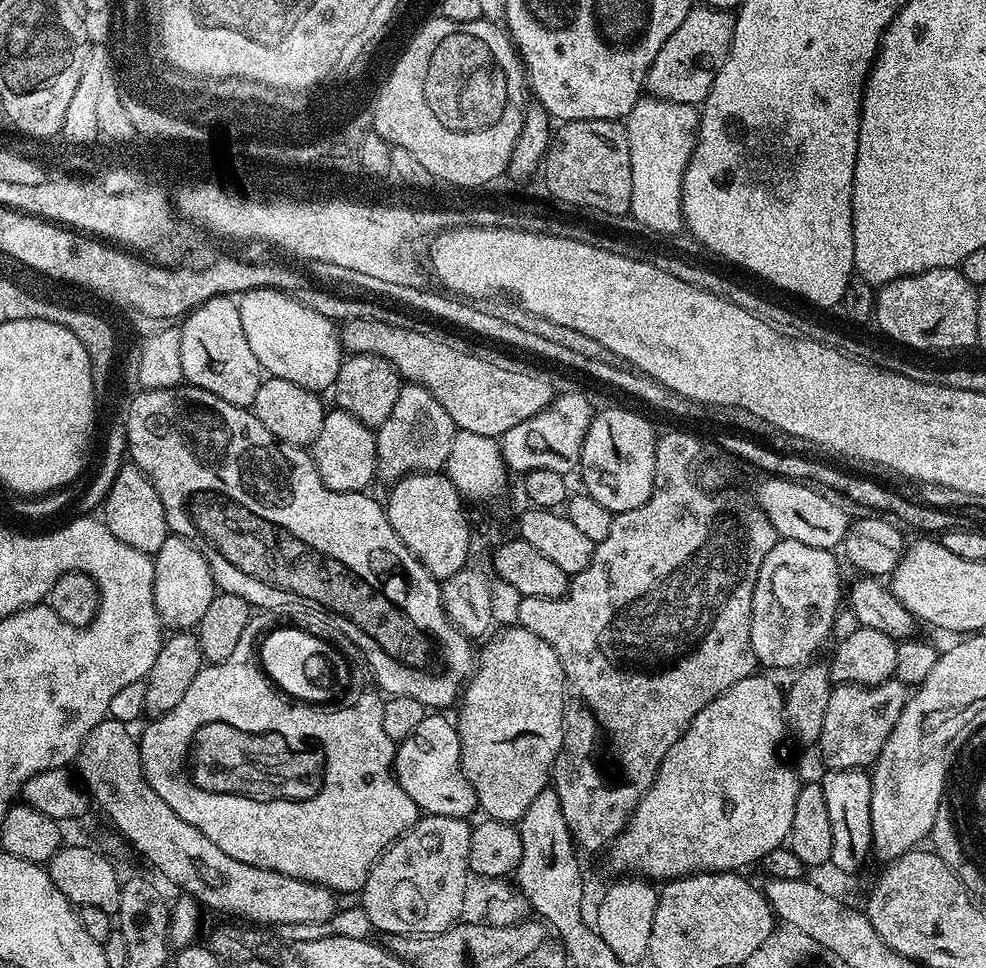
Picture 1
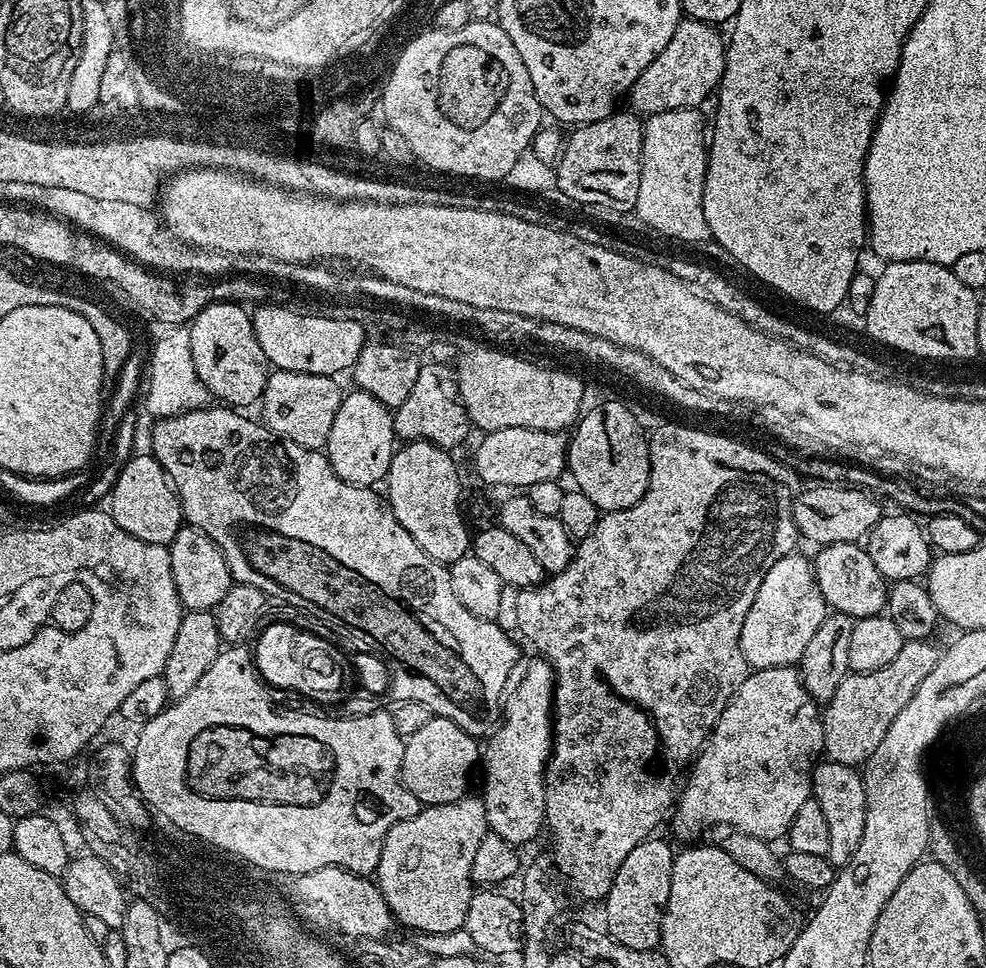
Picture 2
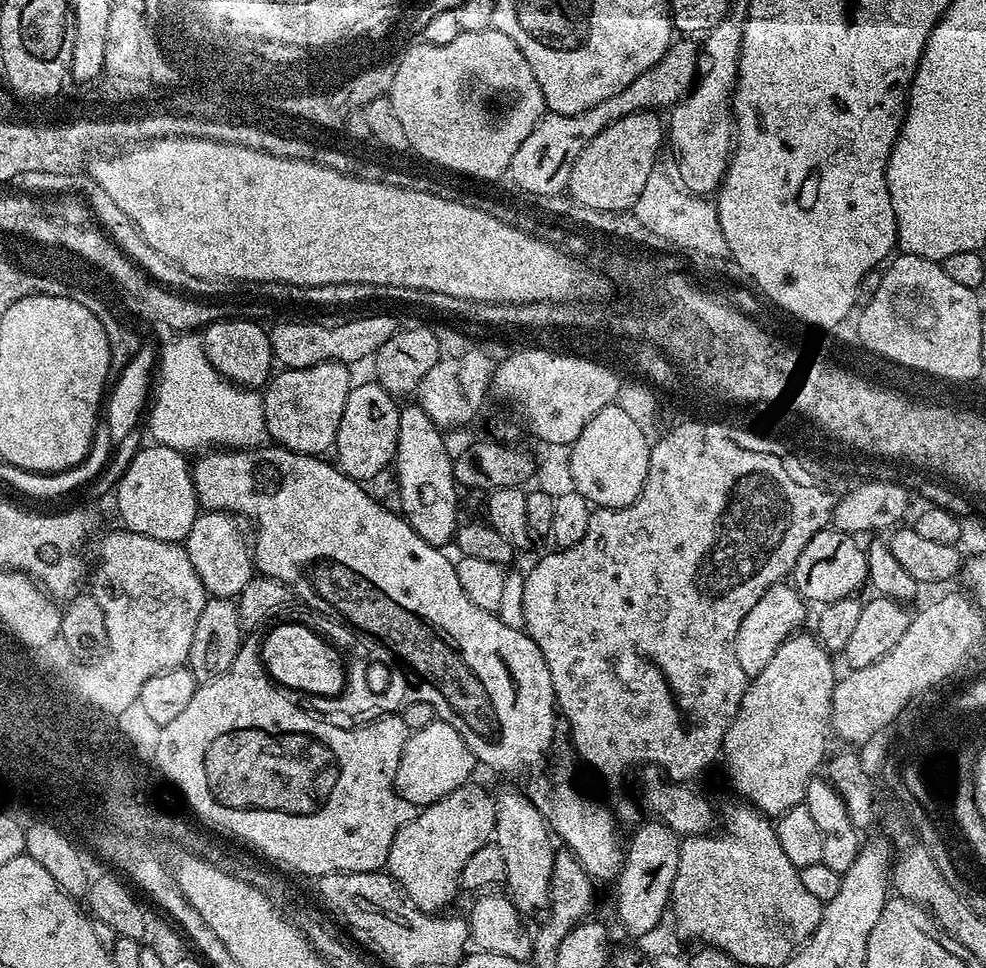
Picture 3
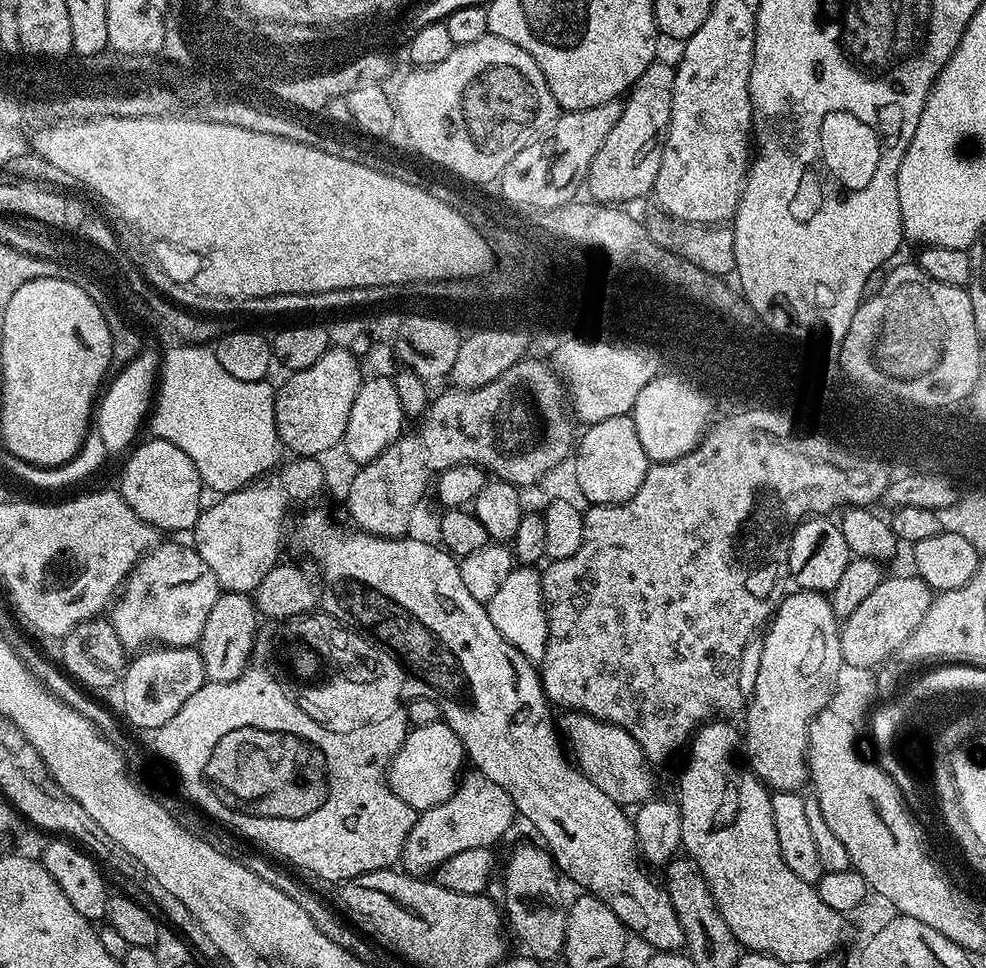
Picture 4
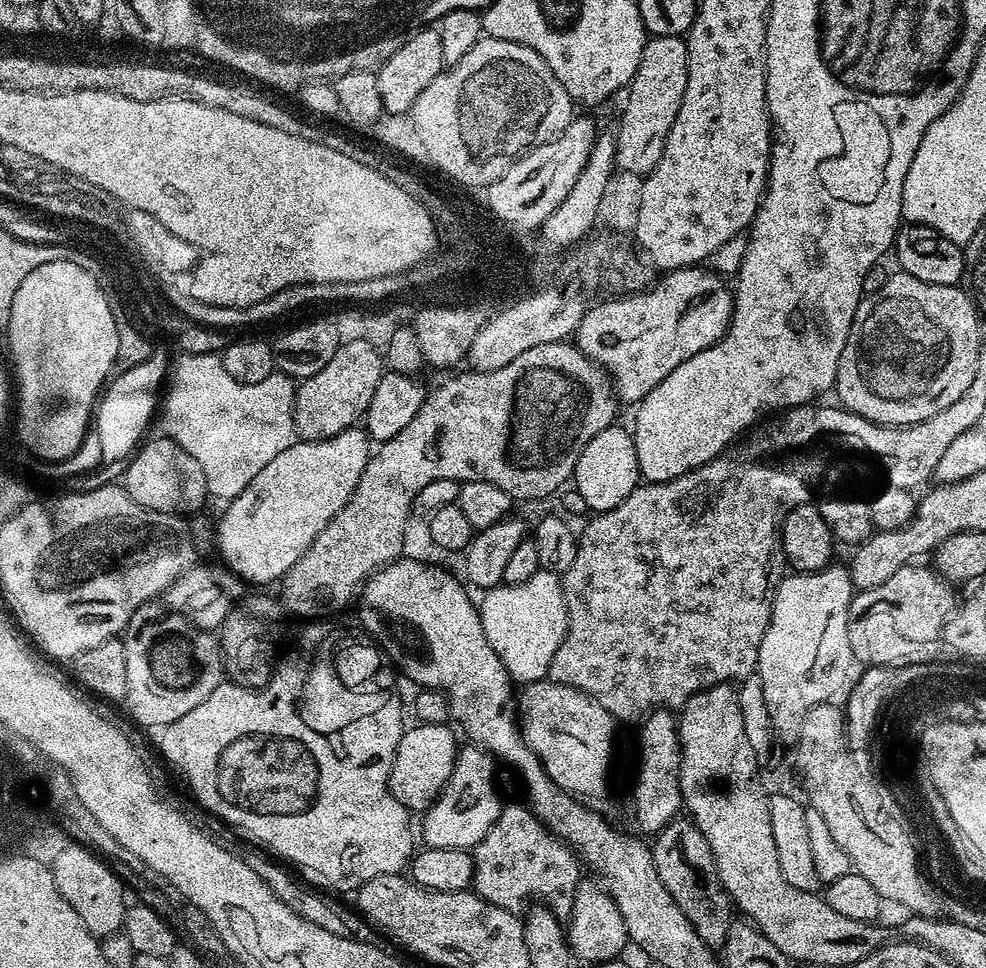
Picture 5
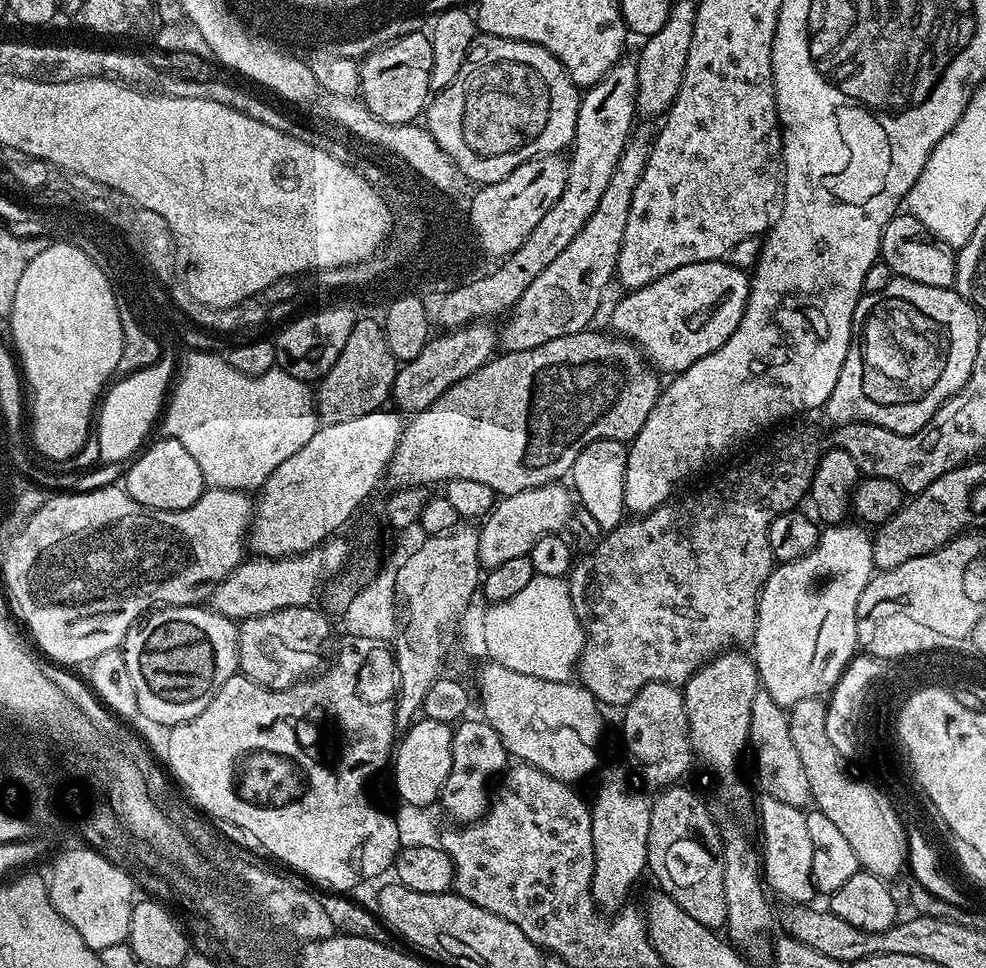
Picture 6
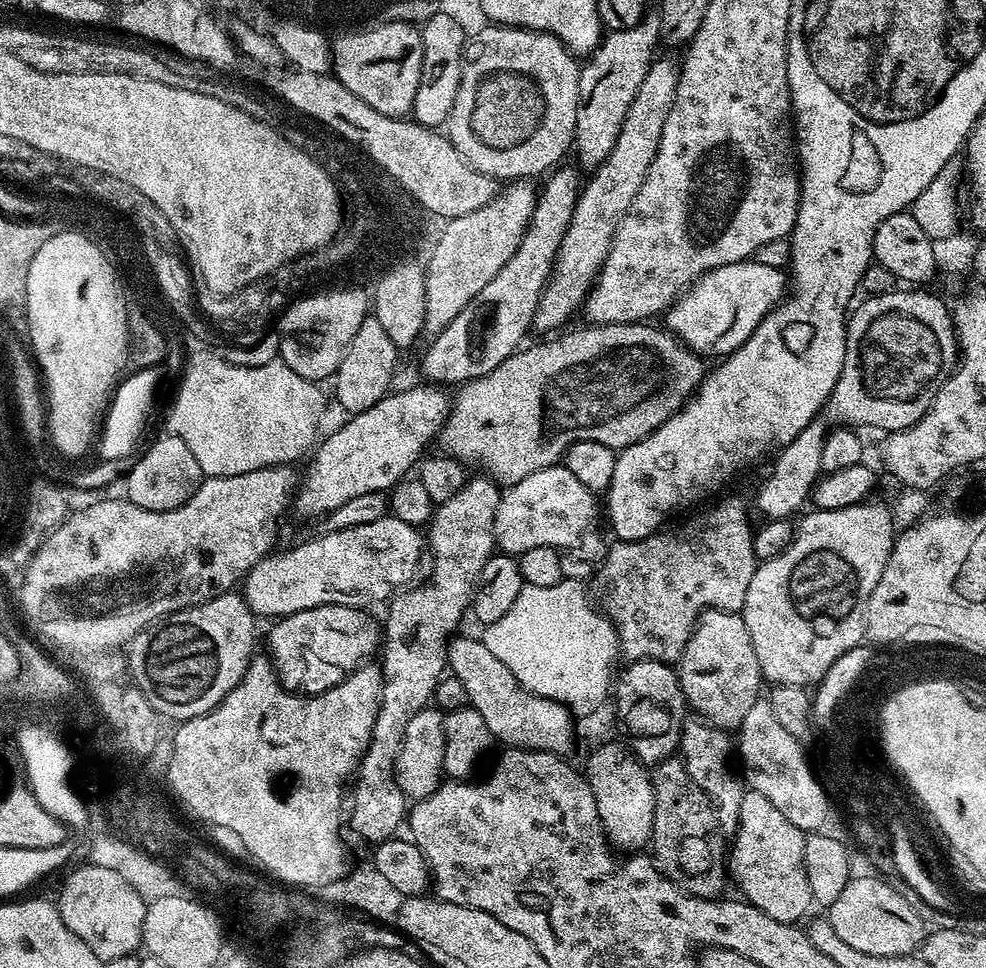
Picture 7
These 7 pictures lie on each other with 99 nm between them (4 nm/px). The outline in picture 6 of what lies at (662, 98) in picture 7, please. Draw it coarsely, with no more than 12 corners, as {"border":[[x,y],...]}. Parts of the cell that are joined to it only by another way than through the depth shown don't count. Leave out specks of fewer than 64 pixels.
{"border":[[636,134],[574,242],[530,282],[498,340],[534,350],[591,325],[649,137]]}

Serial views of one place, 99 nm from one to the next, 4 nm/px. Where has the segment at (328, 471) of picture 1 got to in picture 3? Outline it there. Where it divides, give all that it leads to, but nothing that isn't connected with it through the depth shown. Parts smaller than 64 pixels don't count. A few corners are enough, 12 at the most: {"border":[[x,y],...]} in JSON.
{"border":[[353,385],[334,445],[352,480],[396,459],[399,403]]}

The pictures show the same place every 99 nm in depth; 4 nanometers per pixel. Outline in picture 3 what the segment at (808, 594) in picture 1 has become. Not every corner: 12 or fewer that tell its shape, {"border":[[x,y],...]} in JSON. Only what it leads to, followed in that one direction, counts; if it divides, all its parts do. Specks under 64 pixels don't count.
{"border":[[770,586],[734,638],[738,666],[762,674],[782,642],[801,631],[804,597]]}

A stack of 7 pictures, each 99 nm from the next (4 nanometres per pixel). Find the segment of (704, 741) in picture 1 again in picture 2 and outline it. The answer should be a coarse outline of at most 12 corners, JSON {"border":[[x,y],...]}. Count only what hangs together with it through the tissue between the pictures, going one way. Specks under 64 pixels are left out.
{"border":[[792,666],[749,671],[670,816],[787,837],[824,721]]}

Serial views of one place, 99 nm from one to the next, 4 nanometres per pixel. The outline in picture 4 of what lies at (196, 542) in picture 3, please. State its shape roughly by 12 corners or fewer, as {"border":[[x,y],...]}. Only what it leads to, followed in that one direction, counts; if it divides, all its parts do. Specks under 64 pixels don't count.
{"border":[[292,458],[201,511],[196,552],[221,589],[255,593],[284,519],[324,488]]}

